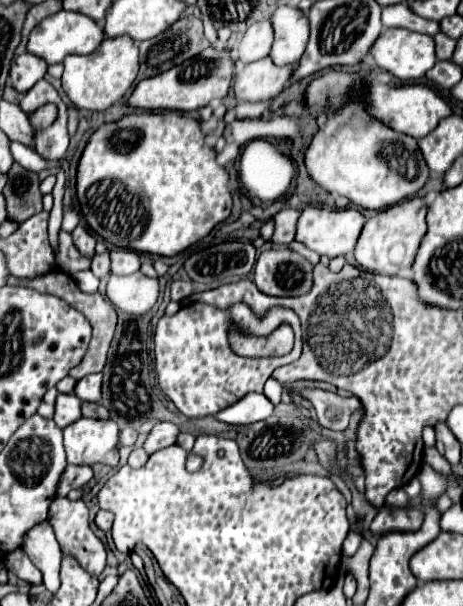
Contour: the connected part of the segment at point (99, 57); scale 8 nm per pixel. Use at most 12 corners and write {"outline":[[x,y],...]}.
{"outline":[[104,38],[64,60],[80,110],[106,110],[136,80],[138,44]]}

